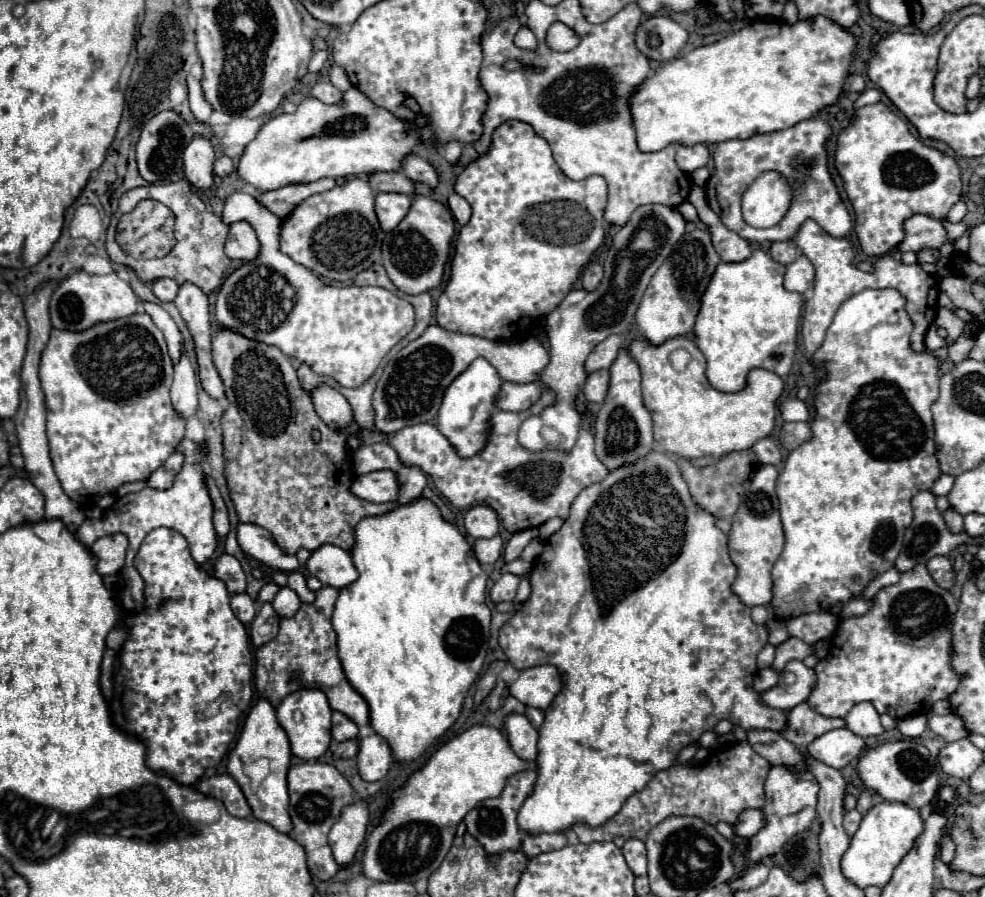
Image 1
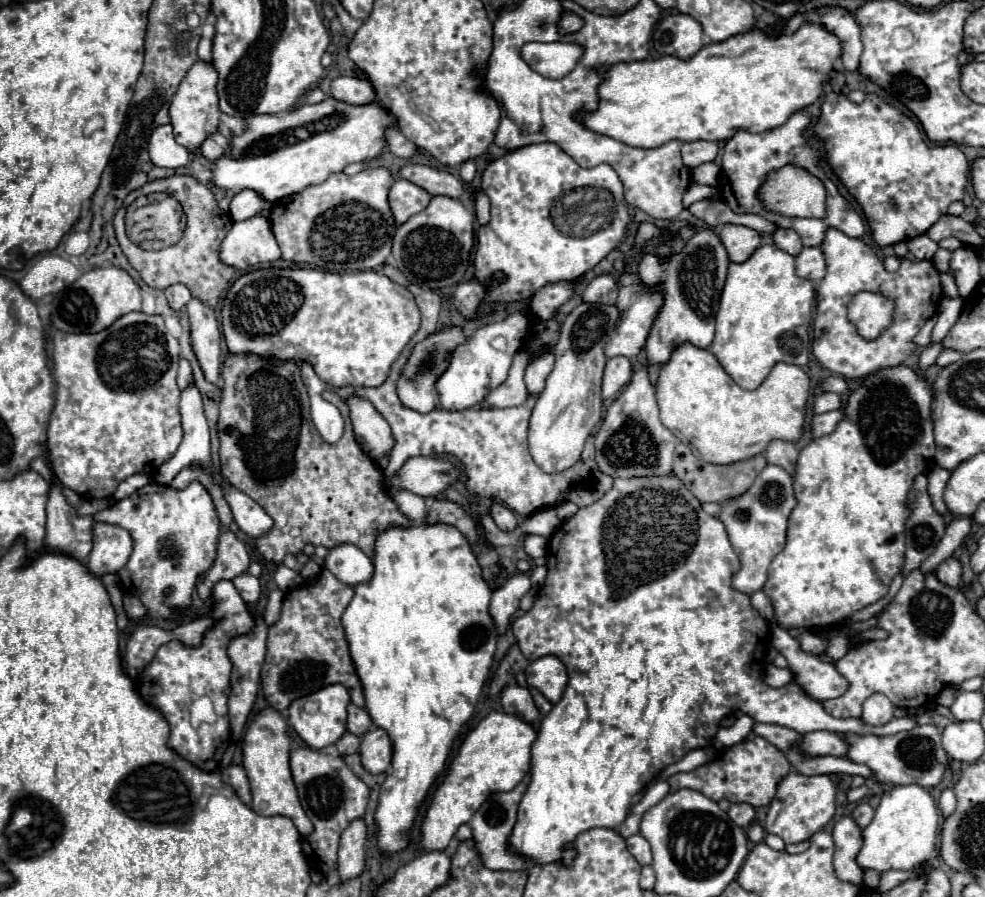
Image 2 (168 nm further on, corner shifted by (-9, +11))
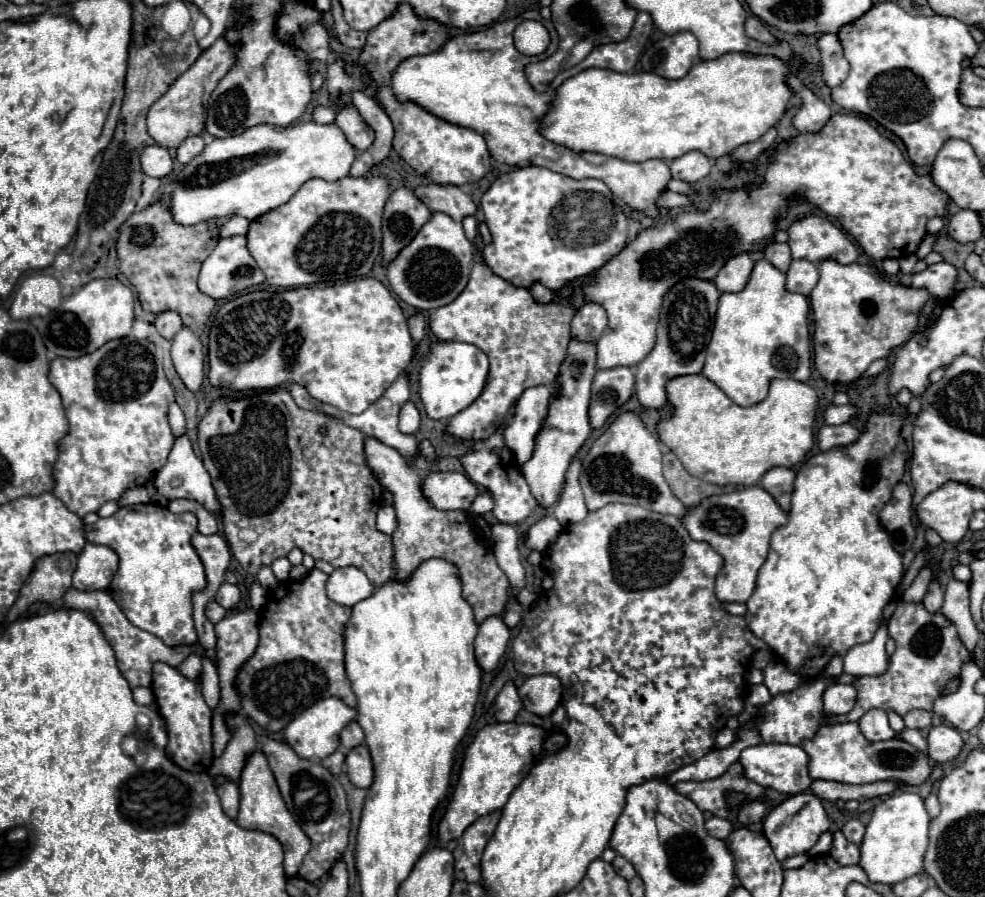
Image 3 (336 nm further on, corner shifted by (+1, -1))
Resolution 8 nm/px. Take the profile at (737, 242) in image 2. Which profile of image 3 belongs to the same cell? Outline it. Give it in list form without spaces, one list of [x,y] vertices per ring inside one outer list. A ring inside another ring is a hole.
[[[742,252],[740,256],[732,256],[732,260],[728,260],[728,264],[724,264],[724,268],[720,268],[718,276],[716,276],[716,286],[720,292],[738,292],[746,286],[750,272],[752,272],[754,262],[750,260],[750,256],[746,252]]]

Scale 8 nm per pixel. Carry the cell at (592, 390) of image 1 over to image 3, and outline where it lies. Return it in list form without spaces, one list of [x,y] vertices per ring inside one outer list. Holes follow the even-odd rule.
[[[618,366],[610,370],[598,370],[592,382],[592,400],[590,400],[590,426],[602,428],[606,418],[620,408],[634,390],[634,372],[632,368]]]

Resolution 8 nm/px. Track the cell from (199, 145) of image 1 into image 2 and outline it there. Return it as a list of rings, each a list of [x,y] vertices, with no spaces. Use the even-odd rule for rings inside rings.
[[[198,60],[184,76],[184,80],[180,82],[170,108],[168,108],[168,116],[170,116],[170,124],[174,128],[174,136],[176,140],[186,146],[188,150],[198,152],[198,144],[210,136],[210,132],[218,130],[218,118],[220,118],[220,108],[218,108],[218,94],[216,94],[216,82],[218,82],[218,72],[214,68],[212,62],[204,62]]]

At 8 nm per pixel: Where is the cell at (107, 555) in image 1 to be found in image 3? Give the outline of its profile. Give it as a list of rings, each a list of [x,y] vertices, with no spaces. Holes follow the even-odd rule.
[[[86,542],[78,556],[78,566],[72,576],[72,586],[80,592],[106,590],[118,570],[118,556],[112,548]]]

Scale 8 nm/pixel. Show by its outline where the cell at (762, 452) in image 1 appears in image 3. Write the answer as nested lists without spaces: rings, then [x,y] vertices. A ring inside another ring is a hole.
[[[776,466],[776,468],[770,468],[762,478],[760,478],[760,486],[764,490],[768,490],[774,500],[788,512],[790,508],[790,496],[792,496],[792,482],[794,482],[794,476],[796,472],[792,468],[784,468],[784,466]]]

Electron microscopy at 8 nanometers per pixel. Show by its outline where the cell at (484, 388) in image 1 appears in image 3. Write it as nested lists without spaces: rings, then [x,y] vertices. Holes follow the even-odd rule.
[[[446,342],[432,344],[428,360],[420,370],[420,400],[430,418],[452,418],[454,414],[468,408],[484,390],[488,382],[490,362],[488,356],[474,344],[466,342]]]

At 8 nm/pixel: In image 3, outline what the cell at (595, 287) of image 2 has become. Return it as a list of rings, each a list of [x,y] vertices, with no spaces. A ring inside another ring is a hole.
[[[584,302],[572,318],[572,336],[580,340],[598,340],[606,324],[608,318],[604,308],[596,302]]]

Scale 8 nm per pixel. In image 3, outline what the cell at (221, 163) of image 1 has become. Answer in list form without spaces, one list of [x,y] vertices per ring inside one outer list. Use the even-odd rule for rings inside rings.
[[[192,136],[192,138],[186,138],[182,144],[180,144],[180,148],[176,150],[176,158],[178,158],[178,162],[182,162],[182,164],[188,164],[188,160],[192,160],[192,158],[196,158],[202,150],[204,150],[204,140],[200,138],[200,136]]]

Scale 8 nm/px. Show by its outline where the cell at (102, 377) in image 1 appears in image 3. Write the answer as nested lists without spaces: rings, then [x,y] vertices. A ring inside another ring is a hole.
[[[124,336],[110,340],[88,356],[72,360],[54,358],[48,378],[62,398],[68,420],[68,434],[58,442],[58,458],[52,470],[56,484],[52,494],[62,500],[70,512],[84,518],[96,512],[104,502],[118,500],[126,488],[148,484],[166,464],[174,442],[168,424],[168,402],[174,400],[174,390],[164,374],[162,360],[156,360],[156,346],[150,340],[138,342],[134,336]]]

